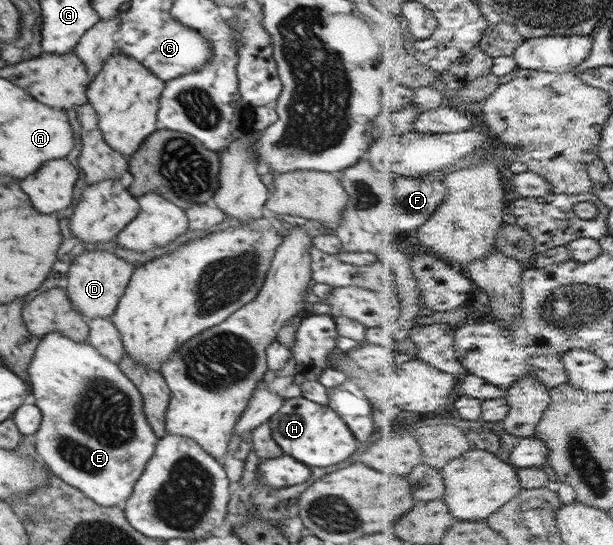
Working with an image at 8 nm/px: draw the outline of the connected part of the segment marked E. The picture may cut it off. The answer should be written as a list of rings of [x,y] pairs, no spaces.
[[[49,331],[40,339],[27,371],[32,385],[31,401],[42,413],[39,429],[35,432],[36,452],[46,467],[93,502],[123,509],[158,442],[143,413],[143,401],[137,387],[117,363],[111,363],[87,340],[77,343],[57,331]]]

